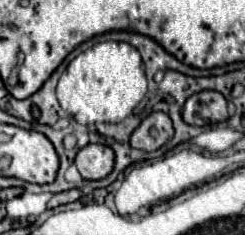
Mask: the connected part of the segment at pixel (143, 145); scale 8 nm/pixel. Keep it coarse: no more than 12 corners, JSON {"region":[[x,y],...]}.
{"region":[[151,113],[131,135],[131,147],[157,151],[173,135],[169,115]]}

